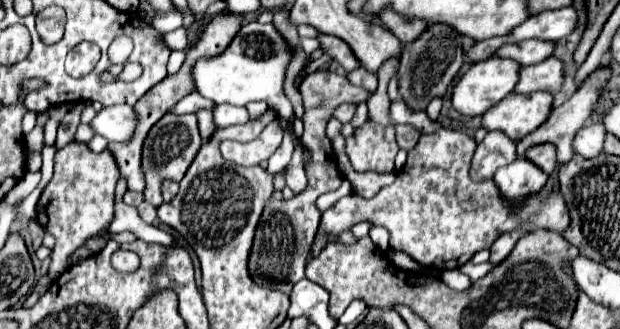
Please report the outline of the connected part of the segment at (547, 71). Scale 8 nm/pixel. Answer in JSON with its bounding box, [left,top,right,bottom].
[514,56,564,94]

